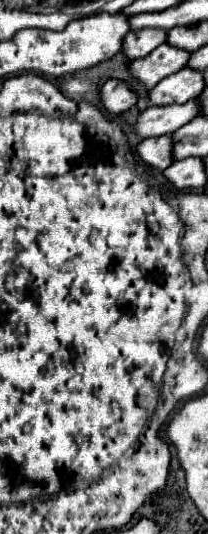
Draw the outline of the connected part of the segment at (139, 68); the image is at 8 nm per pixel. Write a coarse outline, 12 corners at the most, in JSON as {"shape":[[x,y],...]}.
{"shape":[[160,45],[130,61],[148,89],[186,67],[190,51]]}

